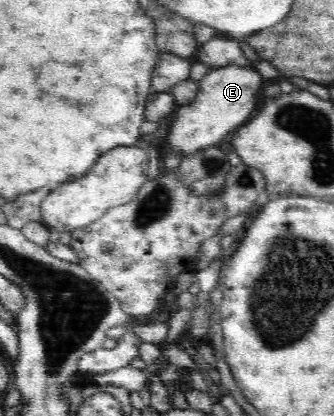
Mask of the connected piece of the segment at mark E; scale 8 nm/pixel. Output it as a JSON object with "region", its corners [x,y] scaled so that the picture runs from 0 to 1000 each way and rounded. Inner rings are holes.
{"region":[[[760,159],[632,163],[596,195],[593,228],[527,267],[527,284],[494,339],[503,358],[551,380],[665,344],[683,320],[707,315],[754,279],[754,267],[766,267],[760,255],[781,243],[772,219],[784,204],[790,188]]]}

